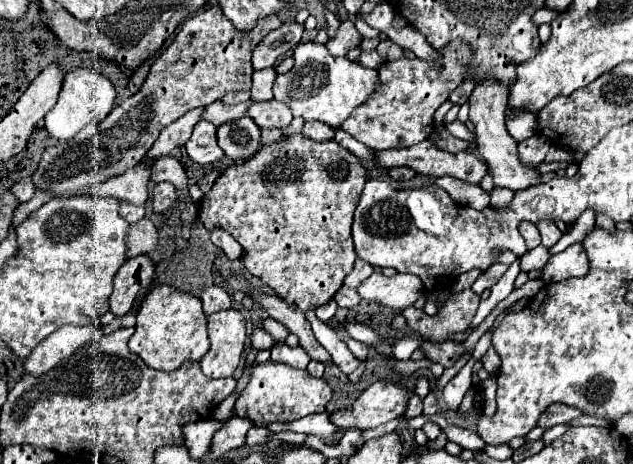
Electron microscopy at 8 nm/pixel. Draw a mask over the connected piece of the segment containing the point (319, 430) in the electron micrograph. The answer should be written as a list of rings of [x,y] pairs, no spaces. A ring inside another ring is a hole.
[[[317,413],[317,415],[309,415],[309,417],[303,417],[299,421],[293,421],[293,423],[275,422],[273,425],[267,425],[267,429],[275,431],[275,433],[281,433],[281,431],[313,433],[313,435],[321,437],[323,443],[329,445],[337,427],[333,427],[333,423],[329,421],[329,413]]]

